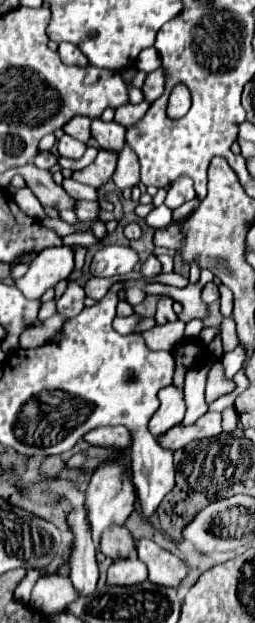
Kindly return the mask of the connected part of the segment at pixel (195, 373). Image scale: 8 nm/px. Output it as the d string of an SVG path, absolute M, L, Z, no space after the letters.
M207 359L205 365L192 368L186 373L184 382L186 413L181 425L193 425L199 417L207 413L207 403L205 403L205 383L207 383L207 373L211 369L213 361Z

